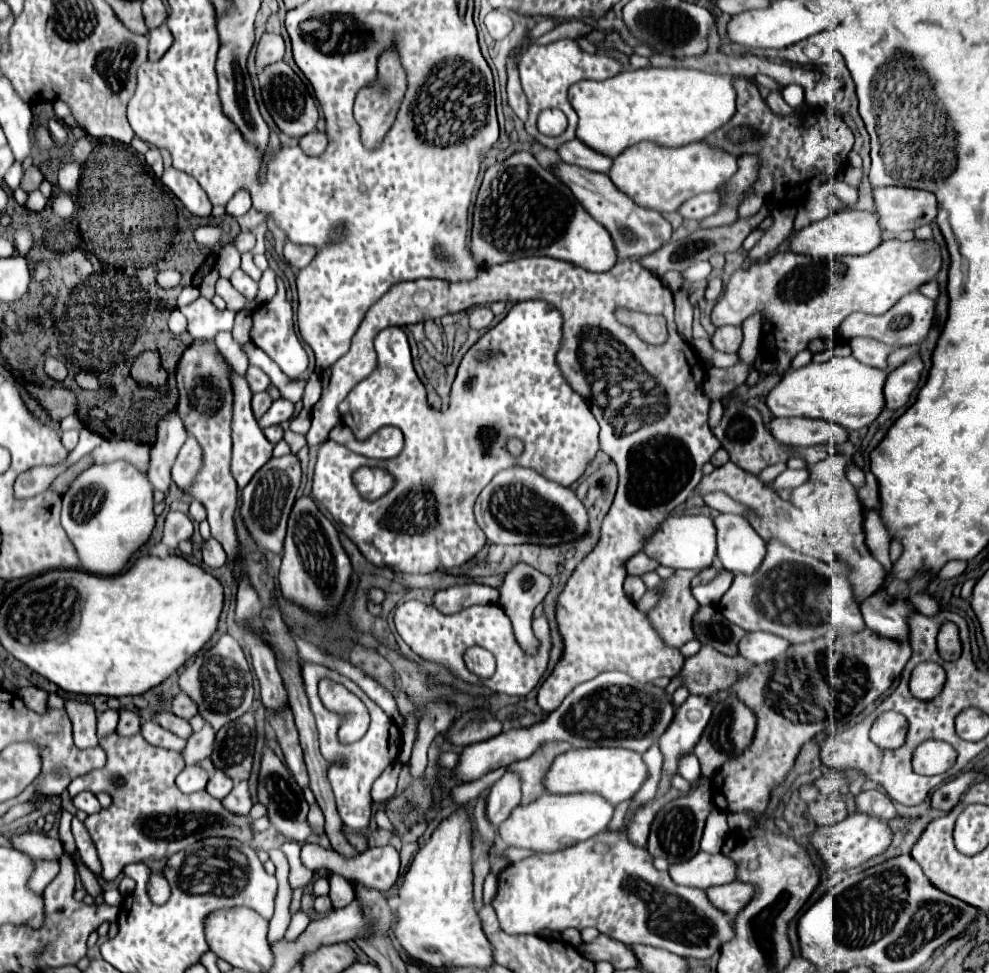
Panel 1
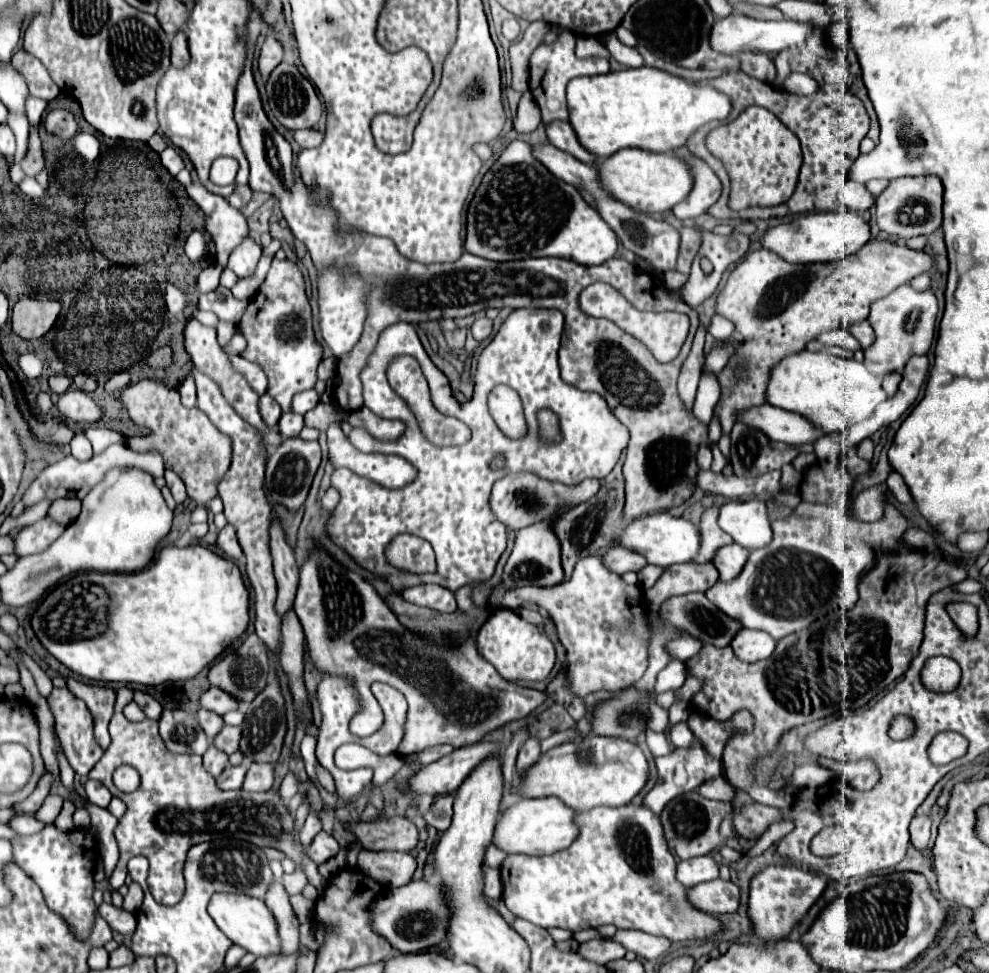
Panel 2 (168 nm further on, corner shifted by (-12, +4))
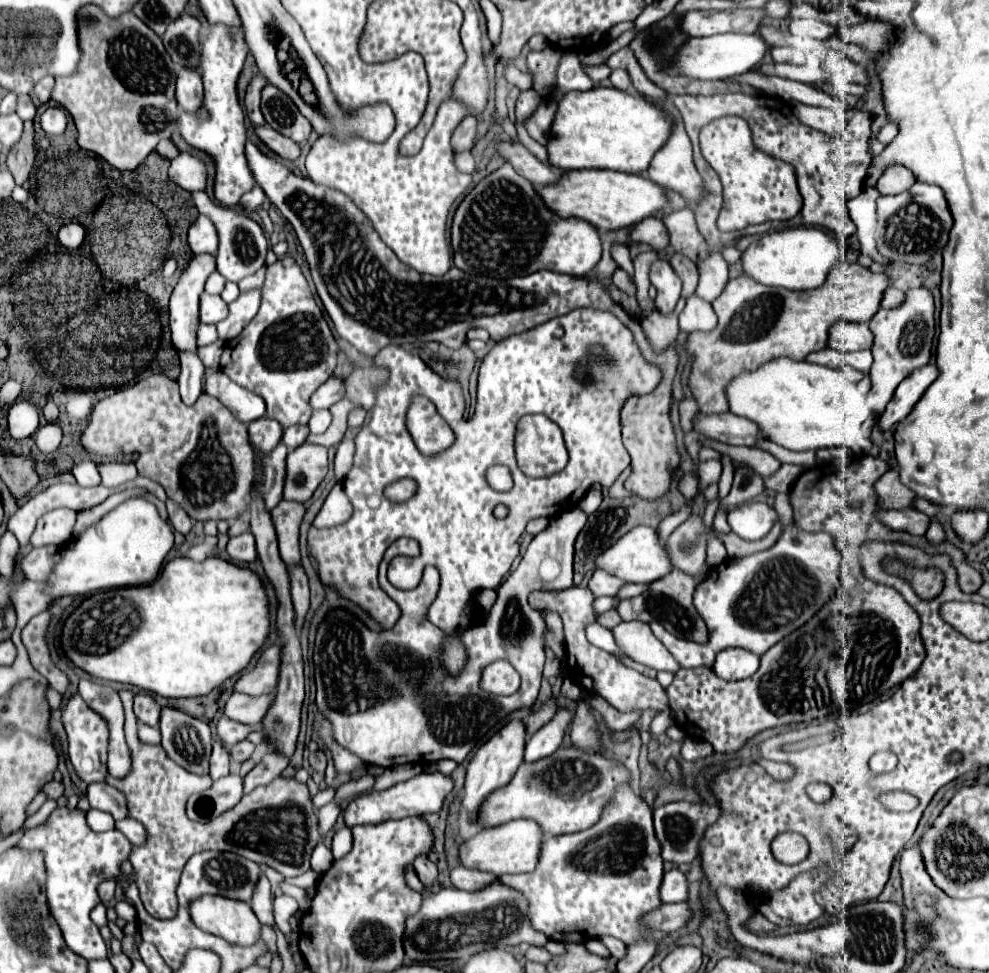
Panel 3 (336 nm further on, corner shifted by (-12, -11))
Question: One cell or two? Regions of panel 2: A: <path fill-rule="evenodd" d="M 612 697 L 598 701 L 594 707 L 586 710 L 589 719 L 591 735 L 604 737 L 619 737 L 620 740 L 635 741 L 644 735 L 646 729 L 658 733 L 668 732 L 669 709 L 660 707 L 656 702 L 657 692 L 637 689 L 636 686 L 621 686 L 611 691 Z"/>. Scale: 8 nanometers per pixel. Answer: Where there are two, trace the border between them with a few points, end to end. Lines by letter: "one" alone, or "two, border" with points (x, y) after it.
A: one

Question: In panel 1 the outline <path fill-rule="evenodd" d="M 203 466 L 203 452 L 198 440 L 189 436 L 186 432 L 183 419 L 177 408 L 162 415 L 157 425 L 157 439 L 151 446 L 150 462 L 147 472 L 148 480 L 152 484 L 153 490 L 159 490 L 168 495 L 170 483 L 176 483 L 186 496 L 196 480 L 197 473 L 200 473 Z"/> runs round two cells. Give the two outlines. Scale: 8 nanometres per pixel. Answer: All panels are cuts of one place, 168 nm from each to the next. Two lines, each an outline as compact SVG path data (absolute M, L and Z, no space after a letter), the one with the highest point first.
M177 408L162 415L157 425L157 439L151 446L150 462L147 472L153 490L168 495L172 483L171 469L176 462L180 448L189 433L186 432L183 419Z
M188 436L171 469L172 481L184 492L185 496L196 480L197 473L200 473L201 466L203 466L201 446L195 437Z

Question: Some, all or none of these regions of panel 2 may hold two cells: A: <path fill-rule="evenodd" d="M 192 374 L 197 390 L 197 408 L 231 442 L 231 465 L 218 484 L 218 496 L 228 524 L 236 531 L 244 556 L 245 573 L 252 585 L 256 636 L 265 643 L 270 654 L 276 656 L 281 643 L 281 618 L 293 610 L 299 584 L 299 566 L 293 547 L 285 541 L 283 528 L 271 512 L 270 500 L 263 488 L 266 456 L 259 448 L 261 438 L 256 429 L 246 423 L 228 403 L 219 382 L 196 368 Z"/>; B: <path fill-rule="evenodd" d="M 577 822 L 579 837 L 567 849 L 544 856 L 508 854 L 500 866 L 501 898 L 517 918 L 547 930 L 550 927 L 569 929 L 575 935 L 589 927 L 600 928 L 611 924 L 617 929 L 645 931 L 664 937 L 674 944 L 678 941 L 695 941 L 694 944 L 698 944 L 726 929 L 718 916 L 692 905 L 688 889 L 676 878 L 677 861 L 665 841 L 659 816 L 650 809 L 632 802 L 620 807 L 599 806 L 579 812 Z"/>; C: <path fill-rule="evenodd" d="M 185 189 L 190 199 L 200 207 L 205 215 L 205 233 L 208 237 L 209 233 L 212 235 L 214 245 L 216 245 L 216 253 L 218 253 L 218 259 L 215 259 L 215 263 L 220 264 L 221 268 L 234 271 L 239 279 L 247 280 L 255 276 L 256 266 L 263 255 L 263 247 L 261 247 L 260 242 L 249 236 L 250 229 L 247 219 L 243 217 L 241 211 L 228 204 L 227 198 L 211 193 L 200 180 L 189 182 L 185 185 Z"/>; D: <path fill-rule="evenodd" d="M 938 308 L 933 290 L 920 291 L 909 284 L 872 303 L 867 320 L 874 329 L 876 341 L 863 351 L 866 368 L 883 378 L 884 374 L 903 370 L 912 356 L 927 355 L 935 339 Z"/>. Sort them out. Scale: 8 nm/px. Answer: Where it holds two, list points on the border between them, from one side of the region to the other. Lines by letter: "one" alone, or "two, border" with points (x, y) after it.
A: two, border (274, 518), (268, 531), (269, 551), (276, 583), (274, 610), (281, 617)
B: one
C: two, border (249, 236), (231, 252), (227, 259), (227, 267)
D: one

